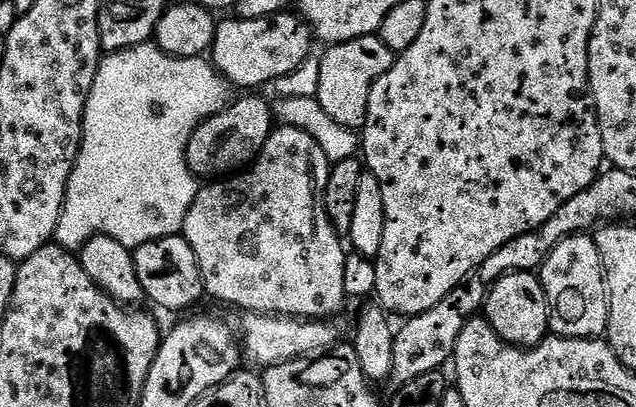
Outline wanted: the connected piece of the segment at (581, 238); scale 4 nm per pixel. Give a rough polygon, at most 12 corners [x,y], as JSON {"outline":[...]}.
{"outline":[[588,235],[538,270],[558,337],[608,332],[608,284]]}

